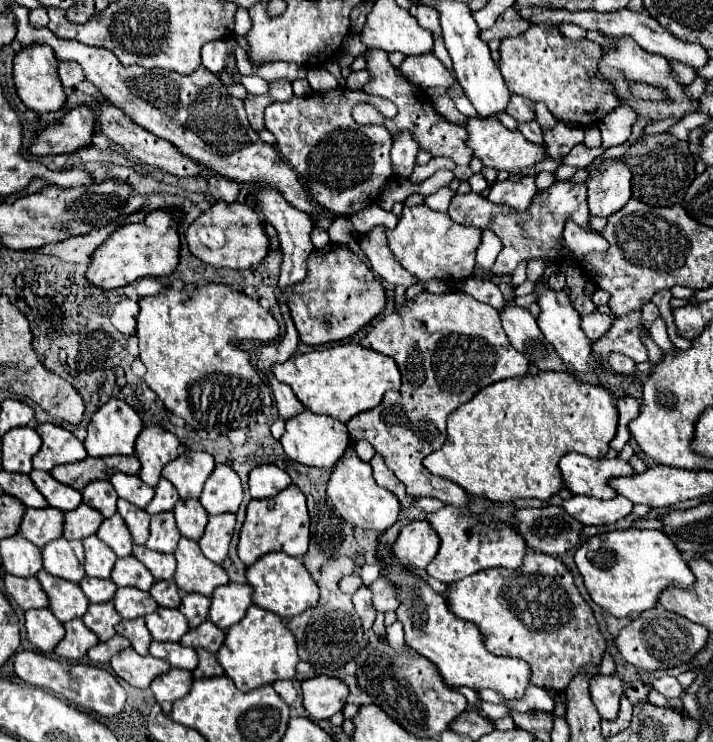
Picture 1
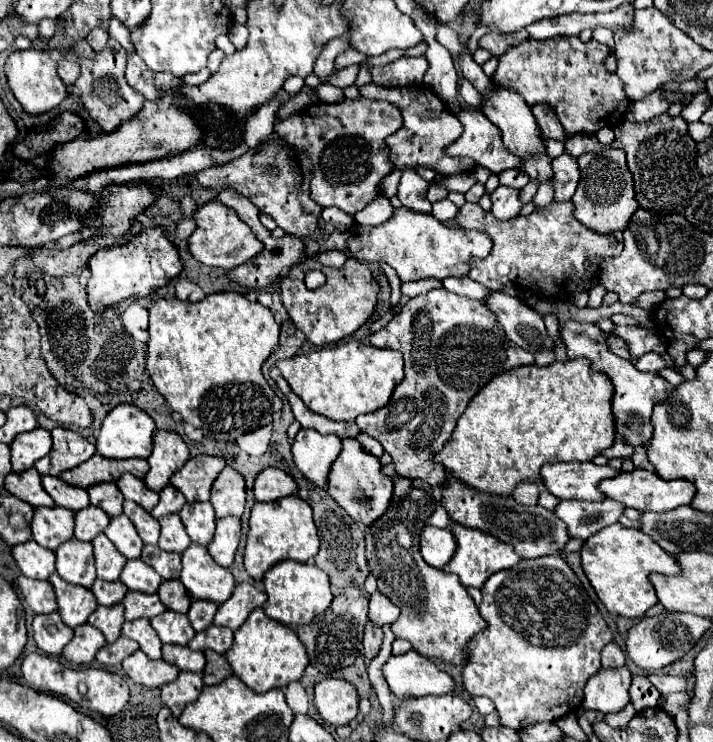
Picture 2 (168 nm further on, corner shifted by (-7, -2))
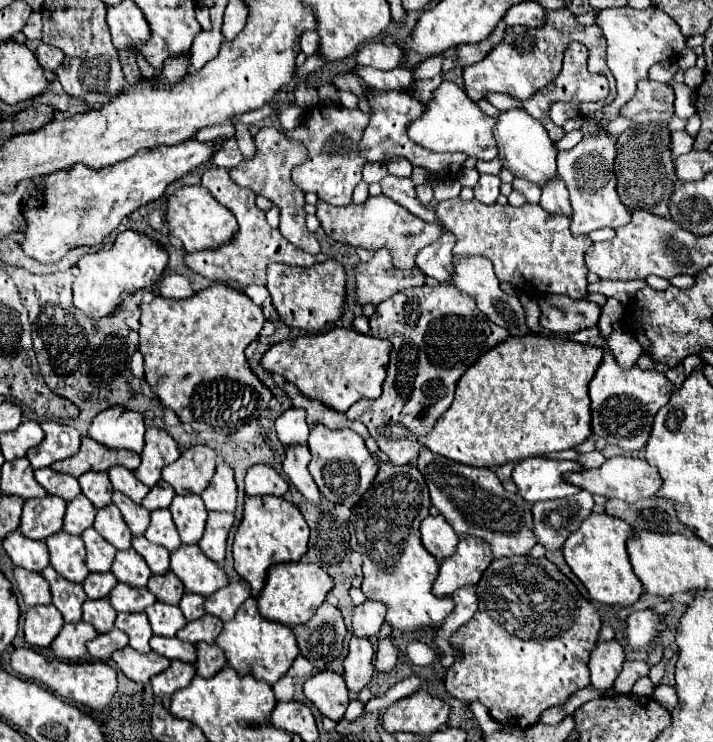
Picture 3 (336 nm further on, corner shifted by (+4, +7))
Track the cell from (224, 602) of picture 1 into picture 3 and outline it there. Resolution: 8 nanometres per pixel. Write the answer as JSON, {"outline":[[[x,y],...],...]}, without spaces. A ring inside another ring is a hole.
{"outline":[[[231,581],[227,587],[219,589],[205,601],[205,611],[209,615],[219,617],[221,621],[231,621],[235,617],[237,607],[251,597],[251,587],[249,583],[241,581]]]}

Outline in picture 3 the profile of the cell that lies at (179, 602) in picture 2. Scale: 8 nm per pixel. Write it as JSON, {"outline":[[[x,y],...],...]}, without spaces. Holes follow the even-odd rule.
{"outline":[[[171,571],[165,575],[151,575],[147,589],[157,597],[157,601],[167,605],[177,605],[185,593],[183,583]]]}

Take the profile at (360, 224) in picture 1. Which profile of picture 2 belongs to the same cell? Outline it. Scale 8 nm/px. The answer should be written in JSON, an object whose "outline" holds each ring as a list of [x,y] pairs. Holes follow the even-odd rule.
{"outline":[[[378,194],[364,210],[360,210],[354,216],[354,220],[364,226],[378,226],[378,224],[384,224],[392,216],[392,212],[394,212],[394,208],[392,208],[390,200],[382,194]]]}

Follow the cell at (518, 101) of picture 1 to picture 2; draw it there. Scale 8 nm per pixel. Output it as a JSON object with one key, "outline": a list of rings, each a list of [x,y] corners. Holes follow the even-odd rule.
{"outline":[[[546,102],[536,104],[536,106],[532,106],[532,112],[534,112],[534,118],[536,118],[544,138],[552,138],[552,140],[560,140],[560,142],[566,140],[566,132],[562,128],[562,124],[558,122],[556,114],[552,112],[550,104],[546,104]]]}

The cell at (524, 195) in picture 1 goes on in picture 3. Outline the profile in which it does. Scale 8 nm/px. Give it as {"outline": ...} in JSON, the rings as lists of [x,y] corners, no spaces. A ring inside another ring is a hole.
{"outline":[[[481,175],[479,183],[473,187],[475,199],[485,205],[493,205],[499,197],[499,187],[501,187],[501,179],[497,175]]]}

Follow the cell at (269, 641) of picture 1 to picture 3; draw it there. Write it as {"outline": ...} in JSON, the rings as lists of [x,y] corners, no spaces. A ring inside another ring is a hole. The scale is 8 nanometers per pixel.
{"outline":[[[249,597],[237,609],[237,615],[233,621],[223,623],[223,631],[217,637],[217,645],[225,651],[227,663],[239,675],[253,675],[255,679],[265,681],[269,685],[277,683],[277,679],[281,679],[287,673],[287,669],[299,655],[299,647],[293,631],[287,625],[261,617],[257,611],[257,601],[253,597]]]}

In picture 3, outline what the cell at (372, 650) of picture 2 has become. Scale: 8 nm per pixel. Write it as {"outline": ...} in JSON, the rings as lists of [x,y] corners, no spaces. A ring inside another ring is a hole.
{"outline":[[[351,637],[349,641],[349,653],[343,661],[343,667],[345,667],[345,683],[349,687],[351,693],[357,693],[361,691],[375,667],[373,667],[373,657],[375,657],[375,651],[373,651],[373,645],[369,639],[357,639],[357,637]]]}

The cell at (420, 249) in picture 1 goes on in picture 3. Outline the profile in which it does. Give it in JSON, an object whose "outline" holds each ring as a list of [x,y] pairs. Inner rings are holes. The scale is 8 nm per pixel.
{"outline":[[[385,195],[369,197],[363,207],[355,203],[345,205],[345,207],[333,207],[325,201],[319,201],[317,217],[325,233],[339,243],[345,243],[351,247],[365,247],[371,251],[379,251],[381,247],[389,249],[393,255],[395,267],[417,267],[415,265],[417,251],[421,251],[429,243],[435,243],[441,237],[441,231],[445,231],[437,223],[427,223],[423,219],[417,219],[413,213],[389,201]]]}

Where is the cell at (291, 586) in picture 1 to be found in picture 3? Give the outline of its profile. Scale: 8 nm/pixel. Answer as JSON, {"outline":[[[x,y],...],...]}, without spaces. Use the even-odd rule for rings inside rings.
{"outline":[[[295,561],[295,563],[277,563],[269,567],[265,585],[261,593],[257,595],[259,611],[265,619],[277,621],[289,627],[295,627],[299,623],[307,623],[315,609],[325,601],[327,591],[333,587],[333,579],[317,565]]]}

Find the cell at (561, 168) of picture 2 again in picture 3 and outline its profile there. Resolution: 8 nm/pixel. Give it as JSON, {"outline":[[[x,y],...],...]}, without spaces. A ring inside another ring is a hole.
{"outline":[[[561,175],[557,179],[549,179],[545,187],[541,187],[541,201],[539,205],[549,211],[549,213],[561,213],[561,215],[571,215],[571,205],[569,205],[569,193],[565,187],[565,181]]]}

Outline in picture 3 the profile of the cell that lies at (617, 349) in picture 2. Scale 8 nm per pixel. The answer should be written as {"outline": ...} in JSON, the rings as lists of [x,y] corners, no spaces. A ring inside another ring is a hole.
{"outline":[[[545,295],[539,299],[541,325],[549,333],[569,335],[581,329],[597,327],[599,305],[583,299],[571,299],[567,295]]]}

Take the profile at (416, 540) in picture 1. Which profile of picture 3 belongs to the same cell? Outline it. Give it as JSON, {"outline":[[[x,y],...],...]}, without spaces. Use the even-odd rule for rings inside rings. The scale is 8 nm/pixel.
{"outline":[[[429,515],[427,519],[421,521],[421,541],[423,541],[423,547],[433,557],[443,561],[445,557],[455,553],[459,537],[441,515],[437,515],[437,517]]]}

